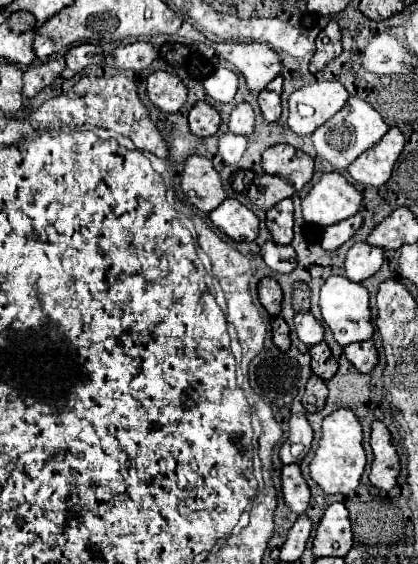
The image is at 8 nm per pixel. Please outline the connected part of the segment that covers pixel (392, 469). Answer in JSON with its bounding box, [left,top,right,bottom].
[369,422,401,490]

